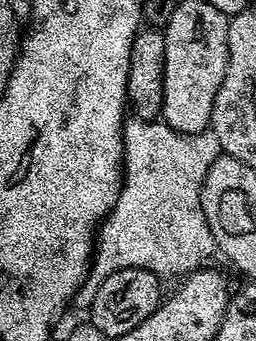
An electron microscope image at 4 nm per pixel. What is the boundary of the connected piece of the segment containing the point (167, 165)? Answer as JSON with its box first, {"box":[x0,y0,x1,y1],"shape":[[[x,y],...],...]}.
{"box":[73,117,222,311],"shape":[[[134,117],[128,118],[124,122],[123,127],[123,187],[119,194],[118,201],[114,203],[113,209],[106,216],[103,222],[100,223],[100,228],[97,232],[97,238],[93,249],[93,260],[91,266],[88,268],[87,278],[84,279],[82,286],[75,291],[75,297],[73,300],[74,306],[81,308],[81,311],[88,310],[88,307],[97,293],[101,283],[115,274],[115,269],[119,267],[127,267],[127,265],[147,265],[147,270],[153,267],[153,273],[159,277],[165,277],[169,275],[171,277],[175,275],[181,275],[180,277],[191,274],[191,272],[202,268],[204,263],[211,255],[214,256],[216,252],[215,238],[212,235],[212,231],[209,229],[208,222],[204,219],[204,210],[201,209],[200,190],[203,187],[204,175],[209,168],[212,167],[213,161],[215,161],[222,154],[220,149],[220,141],[217,139],[217,135],[208,127],[204,131],[200,131],[197,134],[185,134],[182,131],[177,131],[169,126],[167,123],[156,120],[143,120]]]}

